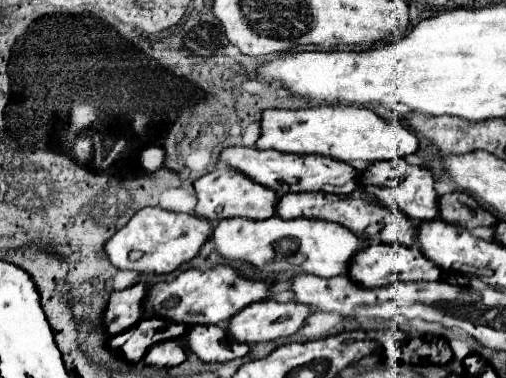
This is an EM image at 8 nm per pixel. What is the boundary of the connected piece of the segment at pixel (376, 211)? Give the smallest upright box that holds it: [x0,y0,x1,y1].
[275,192,417,246]

